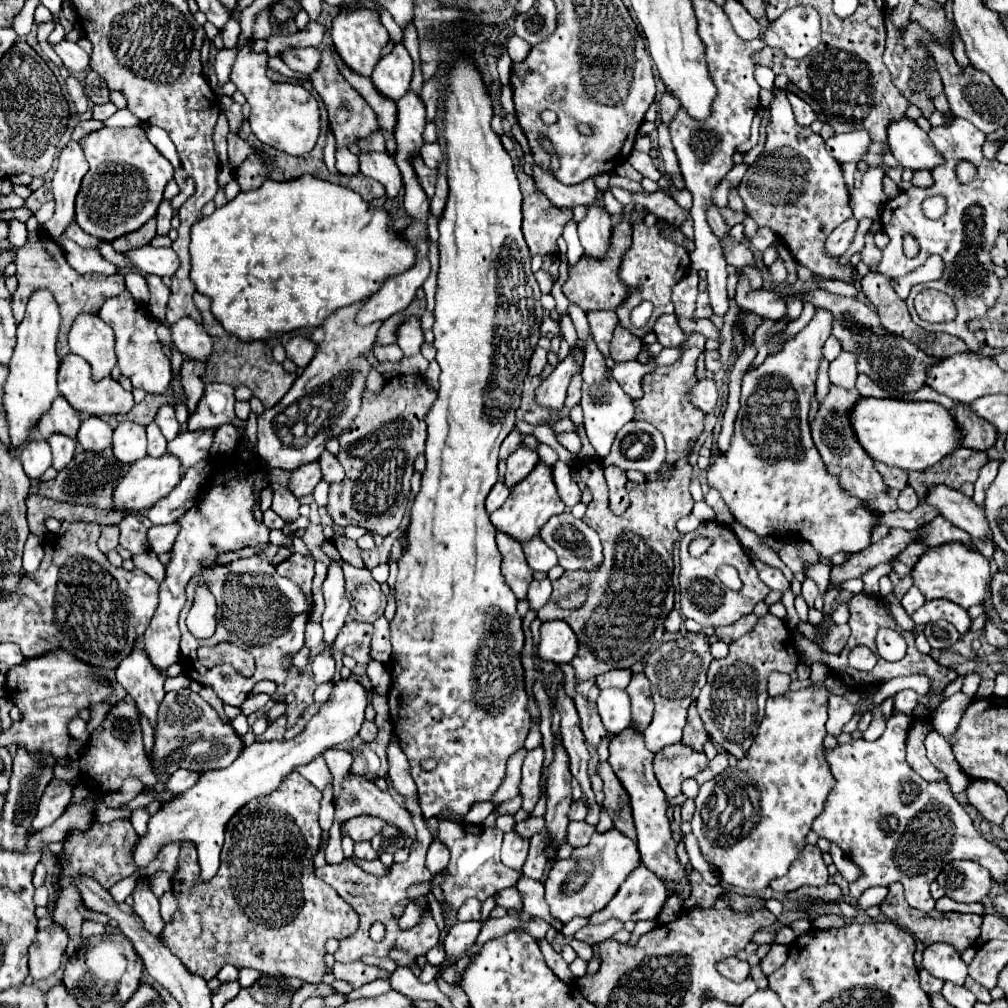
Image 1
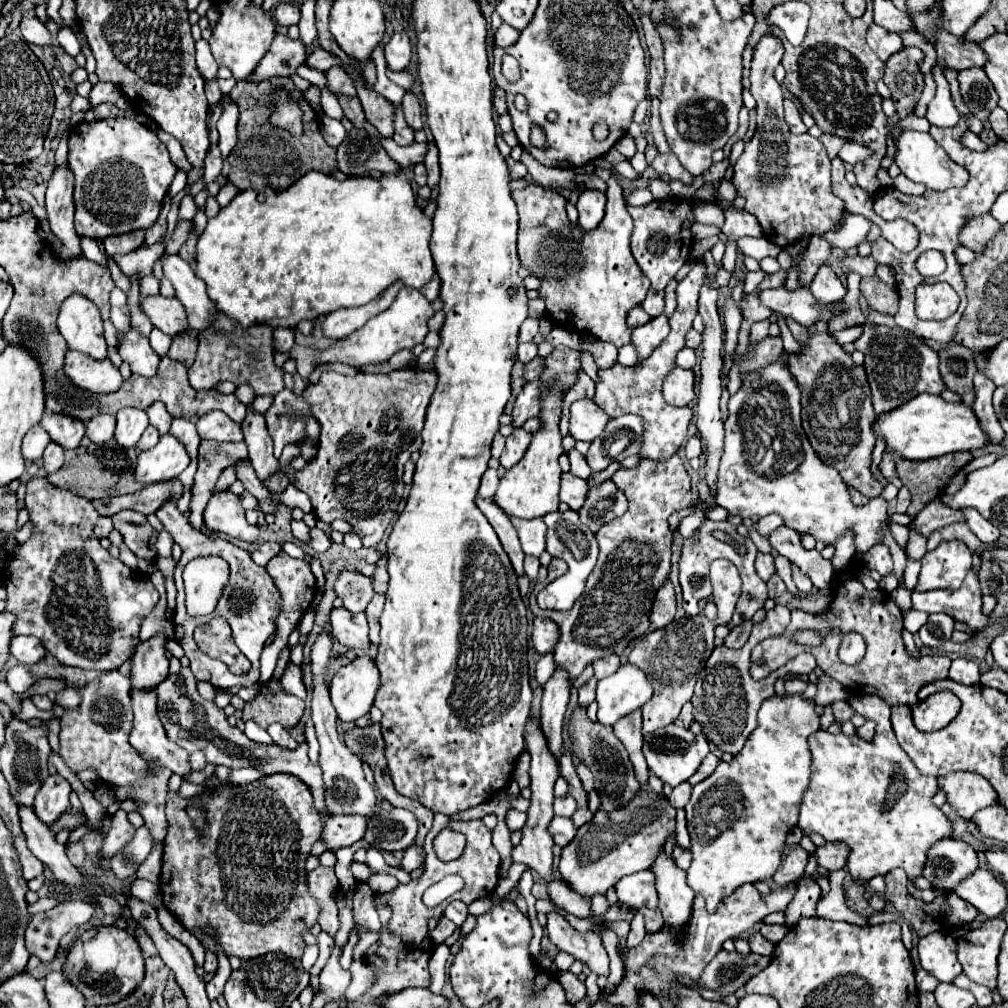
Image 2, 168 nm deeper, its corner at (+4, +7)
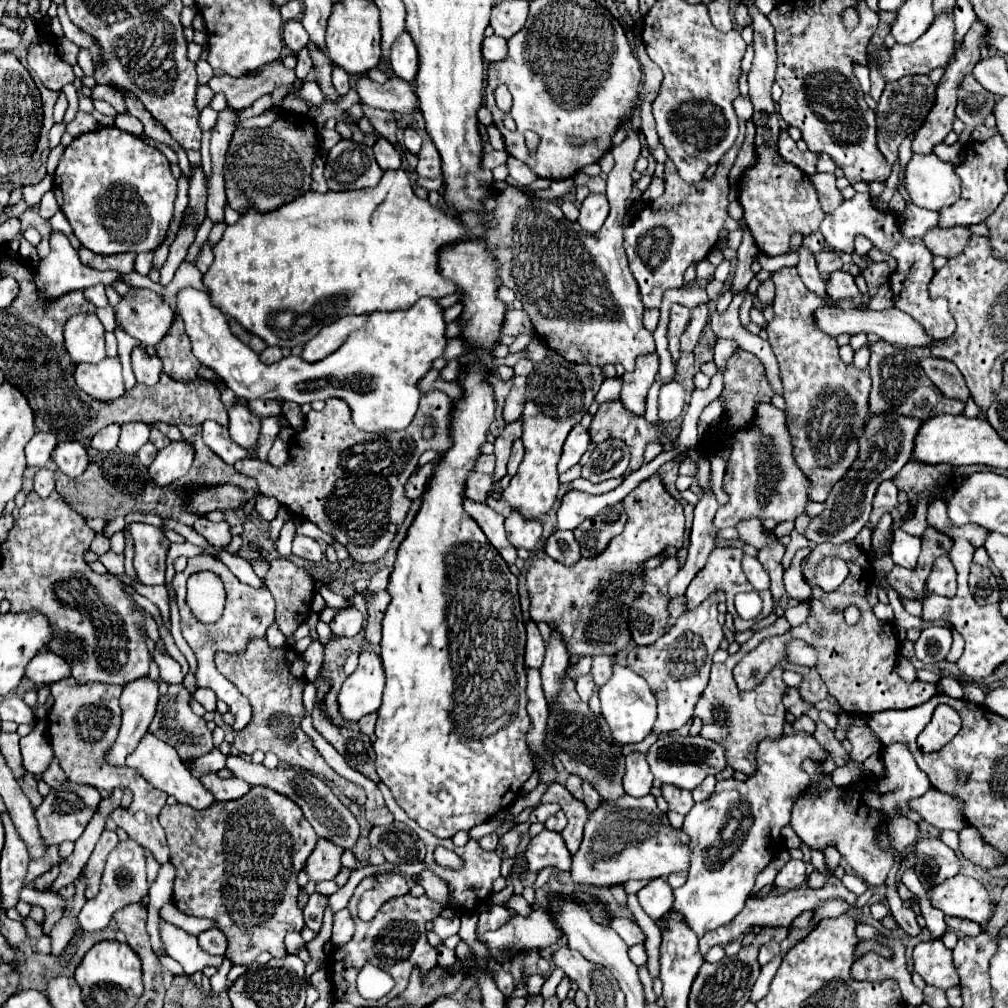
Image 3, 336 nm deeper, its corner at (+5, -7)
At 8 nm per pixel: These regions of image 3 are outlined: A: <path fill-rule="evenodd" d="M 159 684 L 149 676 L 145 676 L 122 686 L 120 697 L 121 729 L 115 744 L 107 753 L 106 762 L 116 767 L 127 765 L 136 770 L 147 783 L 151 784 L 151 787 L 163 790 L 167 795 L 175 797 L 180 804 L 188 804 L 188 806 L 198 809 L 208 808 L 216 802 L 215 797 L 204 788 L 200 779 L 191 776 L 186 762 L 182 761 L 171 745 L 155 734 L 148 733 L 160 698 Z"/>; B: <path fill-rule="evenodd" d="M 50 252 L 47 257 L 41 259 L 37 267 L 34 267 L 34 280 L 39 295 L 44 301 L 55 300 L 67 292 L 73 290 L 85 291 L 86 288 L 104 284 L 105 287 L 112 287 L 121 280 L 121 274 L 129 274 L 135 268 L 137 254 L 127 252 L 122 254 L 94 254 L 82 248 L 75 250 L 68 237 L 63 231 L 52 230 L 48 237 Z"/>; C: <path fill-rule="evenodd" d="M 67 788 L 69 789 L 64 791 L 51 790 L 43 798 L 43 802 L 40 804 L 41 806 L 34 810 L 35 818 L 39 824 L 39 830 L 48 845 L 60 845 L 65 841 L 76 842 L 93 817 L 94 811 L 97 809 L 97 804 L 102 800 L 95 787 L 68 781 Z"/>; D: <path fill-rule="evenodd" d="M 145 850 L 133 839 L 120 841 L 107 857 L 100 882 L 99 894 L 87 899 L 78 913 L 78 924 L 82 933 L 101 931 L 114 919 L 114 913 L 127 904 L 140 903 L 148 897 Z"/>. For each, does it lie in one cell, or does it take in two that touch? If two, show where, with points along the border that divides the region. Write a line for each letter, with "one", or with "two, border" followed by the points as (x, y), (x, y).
A: two, border (148, 733), (136, 744), (134, 750), (125, 759), (126, 764)
B: two, border (78, 251), (78, 257), (86, 265), (96, 269), (111, 269), (122, 273)
C: two, border (68, 789), (73, 791), (94, 810)
D: one

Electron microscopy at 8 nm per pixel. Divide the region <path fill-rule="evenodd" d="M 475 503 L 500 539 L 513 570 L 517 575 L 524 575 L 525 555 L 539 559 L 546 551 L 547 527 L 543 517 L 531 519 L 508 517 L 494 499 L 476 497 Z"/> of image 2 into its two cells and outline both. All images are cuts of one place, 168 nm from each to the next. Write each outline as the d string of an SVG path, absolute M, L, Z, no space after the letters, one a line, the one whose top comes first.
M476 497L475 503L500 539L501 546L504 547L505 553L508 554L513 570L516 571L517 575L524 575L523 560L525 555L516 529L510 522L510 517L499 508L494 499Z
M510 517L510 522L516 529L524 555L539 559L546 551L547 527L543 517L531 519Z

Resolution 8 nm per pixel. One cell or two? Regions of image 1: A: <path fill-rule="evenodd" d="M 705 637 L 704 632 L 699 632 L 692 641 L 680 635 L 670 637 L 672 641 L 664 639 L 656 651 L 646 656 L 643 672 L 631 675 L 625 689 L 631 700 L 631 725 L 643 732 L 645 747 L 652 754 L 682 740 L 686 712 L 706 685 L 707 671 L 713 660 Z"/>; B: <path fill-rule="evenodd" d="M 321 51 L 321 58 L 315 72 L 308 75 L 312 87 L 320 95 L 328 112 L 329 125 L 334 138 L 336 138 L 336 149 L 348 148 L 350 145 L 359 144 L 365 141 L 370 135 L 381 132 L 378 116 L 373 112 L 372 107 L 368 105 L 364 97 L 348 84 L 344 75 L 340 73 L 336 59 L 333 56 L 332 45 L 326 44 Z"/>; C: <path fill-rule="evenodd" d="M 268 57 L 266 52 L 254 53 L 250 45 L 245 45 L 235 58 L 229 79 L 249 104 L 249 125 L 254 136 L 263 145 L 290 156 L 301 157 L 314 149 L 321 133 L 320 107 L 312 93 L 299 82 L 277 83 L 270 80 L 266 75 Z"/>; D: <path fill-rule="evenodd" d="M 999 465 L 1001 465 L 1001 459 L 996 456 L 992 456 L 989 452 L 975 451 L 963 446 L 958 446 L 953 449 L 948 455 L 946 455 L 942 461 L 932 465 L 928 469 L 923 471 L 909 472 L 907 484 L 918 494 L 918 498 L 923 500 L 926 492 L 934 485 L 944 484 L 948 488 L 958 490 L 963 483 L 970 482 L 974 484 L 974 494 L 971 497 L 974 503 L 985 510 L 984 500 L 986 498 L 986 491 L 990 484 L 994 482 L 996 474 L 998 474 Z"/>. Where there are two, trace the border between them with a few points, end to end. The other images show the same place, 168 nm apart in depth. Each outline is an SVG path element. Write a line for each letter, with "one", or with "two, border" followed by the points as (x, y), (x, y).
A: two, border (643, 672), (649, 680), (650, 693), (654, 705), (652, 718), (643, 731)
B: one
C: one
D: two, border (992, 456), (979, 469), (973, 483)

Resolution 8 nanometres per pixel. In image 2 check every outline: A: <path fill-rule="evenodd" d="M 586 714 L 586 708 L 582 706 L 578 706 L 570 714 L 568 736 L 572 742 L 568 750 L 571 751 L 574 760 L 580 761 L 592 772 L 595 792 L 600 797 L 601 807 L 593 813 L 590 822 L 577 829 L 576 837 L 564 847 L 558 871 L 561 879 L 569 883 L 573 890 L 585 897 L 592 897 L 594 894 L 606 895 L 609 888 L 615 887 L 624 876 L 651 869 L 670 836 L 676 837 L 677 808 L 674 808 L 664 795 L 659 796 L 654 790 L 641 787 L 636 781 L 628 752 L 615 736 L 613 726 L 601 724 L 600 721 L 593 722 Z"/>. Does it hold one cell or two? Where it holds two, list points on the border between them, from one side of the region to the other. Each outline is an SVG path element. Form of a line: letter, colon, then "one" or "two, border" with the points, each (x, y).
A: two, border (641, 787), (620, 808), (606, 810), (601, 807)

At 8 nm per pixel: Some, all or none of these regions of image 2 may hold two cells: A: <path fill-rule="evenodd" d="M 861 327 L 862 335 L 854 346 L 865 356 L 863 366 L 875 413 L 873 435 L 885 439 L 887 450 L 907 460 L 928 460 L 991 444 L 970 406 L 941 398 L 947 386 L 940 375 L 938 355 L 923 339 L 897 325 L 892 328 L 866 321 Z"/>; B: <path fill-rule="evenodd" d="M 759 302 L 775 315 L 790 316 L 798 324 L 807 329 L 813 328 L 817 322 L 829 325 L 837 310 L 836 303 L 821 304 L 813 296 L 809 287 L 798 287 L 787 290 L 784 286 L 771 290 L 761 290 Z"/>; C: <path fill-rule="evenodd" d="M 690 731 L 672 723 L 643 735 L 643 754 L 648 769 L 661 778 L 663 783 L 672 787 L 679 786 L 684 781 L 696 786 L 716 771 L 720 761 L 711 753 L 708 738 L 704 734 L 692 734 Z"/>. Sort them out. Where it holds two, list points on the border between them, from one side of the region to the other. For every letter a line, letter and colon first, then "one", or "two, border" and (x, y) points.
A: two, border (940, 395), (926, 392), (920, 393), (894, 409), (881, 413), (875, 419)
B: one
C: two, border (710, 753), (703, 759), (687, 781)

